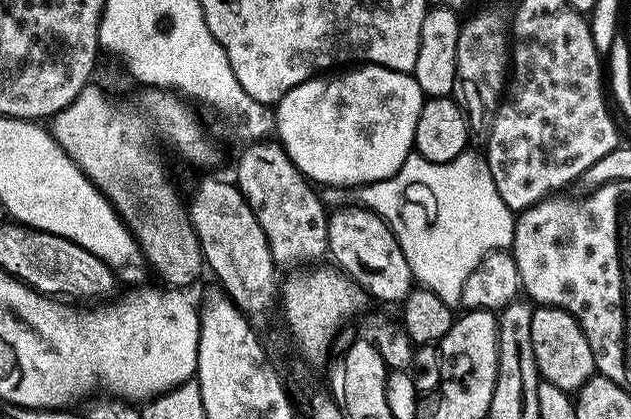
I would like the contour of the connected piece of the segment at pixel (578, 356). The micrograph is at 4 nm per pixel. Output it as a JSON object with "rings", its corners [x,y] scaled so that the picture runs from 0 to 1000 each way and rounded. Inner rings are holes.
{"rings":[[[856,730],[845,737],[840,764],[840,797],[846,809],[846,859],[856,881],[861,909],[884,916],[884,926],[911,936],[946,890],[941,840],[929,821],[929,802],[903,745],[886,740],[883,730]]]}

